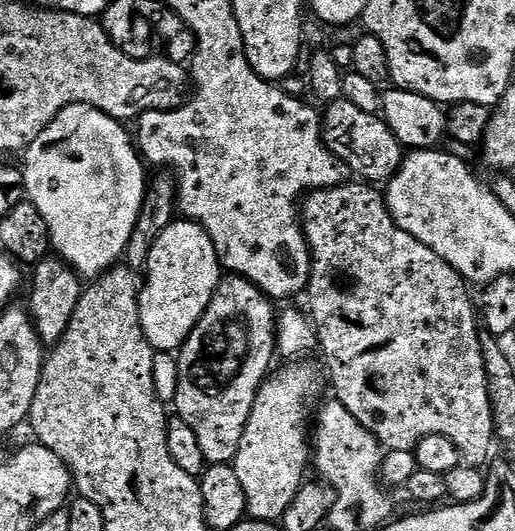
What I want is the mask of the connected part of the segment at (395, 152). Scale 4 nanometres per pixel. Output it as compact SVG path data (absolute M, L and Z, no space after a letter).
M345 98L335 100L325 111L321 117L322 140L336 158L346 163L351 173L359 172L363 181L374 186L385 185L398 173L404 149L381 115L364 114L364 110L352 106Z

